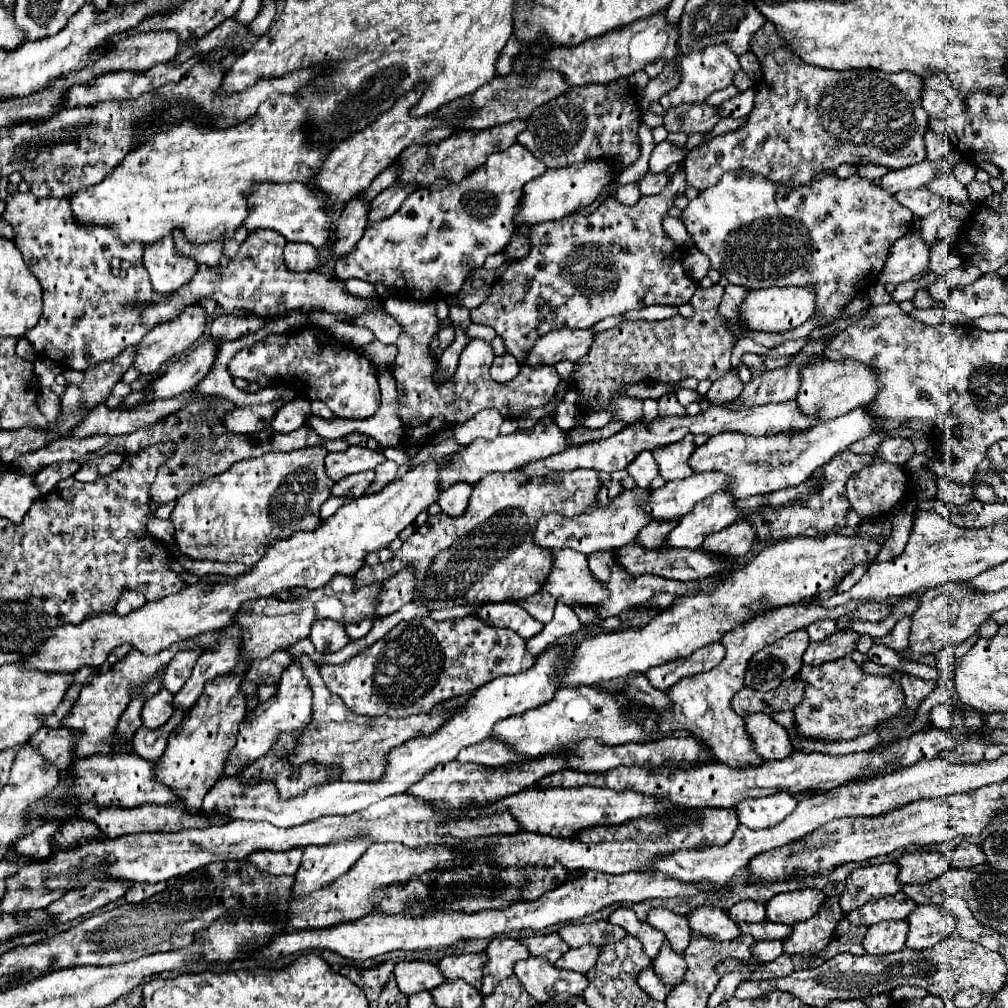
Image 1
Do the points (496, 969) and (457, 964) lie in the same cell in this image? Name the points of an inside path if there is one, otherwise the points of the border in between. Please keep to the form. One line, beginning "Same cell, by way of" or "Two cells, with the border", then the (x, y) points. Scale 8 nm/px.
Two cells, with the border (480, 990), (483, 981), (483, 970), (488, 962), (488, 956), (485, 952)

